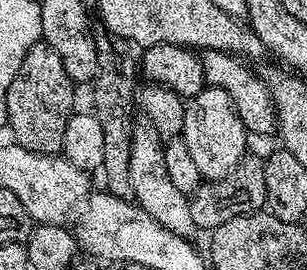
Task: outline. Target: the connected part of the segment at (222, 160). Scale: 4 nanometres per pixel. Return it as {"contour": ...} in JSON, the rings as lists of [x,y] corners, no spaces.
{"contour":[[[207,85],[200,93],[185,100],[185,105],[181,137],[188,145],[192,158],[196,160],[203,180],[219,179],[232,173],[232,169],[236,169],[236,165],[248,153],[248,132],[230,104],[228,93]]]}

